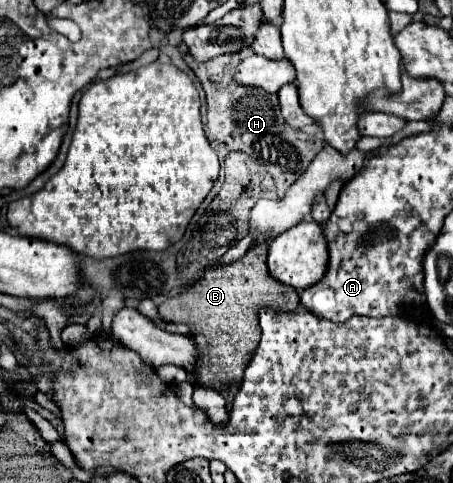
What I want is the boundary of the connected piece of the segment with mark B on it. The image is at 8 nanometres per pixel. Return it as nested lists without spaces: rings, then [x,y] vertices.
[[[258,241],[246,251],[242,259],[228,265],[220,263],[208,267],[192,287],[182,289],[160,305],[160,317],[164,321],[186,323],[192,327],[192,339],[200,351],[198,367],[194,371],[196,385],[226,391],[226,387],[240,383],[244,369],[260,341],[258,311],[262,307],[292,311],[300,305],[298,291],[276,281],[268,273],[266,257],[268,241]]]

